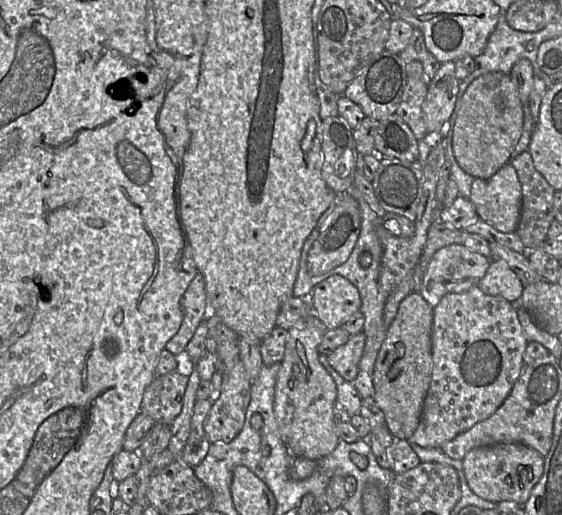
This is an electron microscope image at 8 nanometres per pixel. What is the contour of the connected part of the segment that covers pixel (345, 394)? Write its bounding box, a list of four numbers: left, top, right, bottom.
[319,355,362,421]

